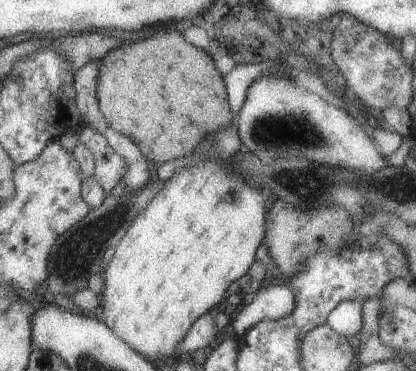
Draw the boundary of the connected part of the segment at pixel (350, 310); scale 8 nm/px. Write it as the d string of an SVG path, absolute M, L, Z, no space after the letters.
M347 300L329 312L326 324L337 334L352 341L352 337L360 331L362 326L362 303L359 300Z

